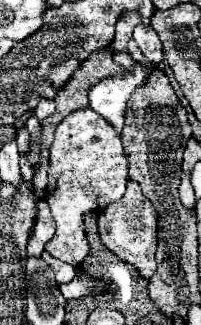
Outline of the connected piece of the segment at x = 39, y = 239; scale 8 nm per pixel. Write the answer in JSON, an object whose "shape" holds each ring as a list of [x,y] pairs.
{"shape":[[[39,199],[37,205],[39,205],[37,207],[39,213],[37,213],[35,227],[33,227],[33,233],[29,237],[29,243],[27,243],[27,255],[41,255],[47,241],[51,241],[55,235],[55,221],[51,219],[49,205],[45,203],[45,199]]]}

